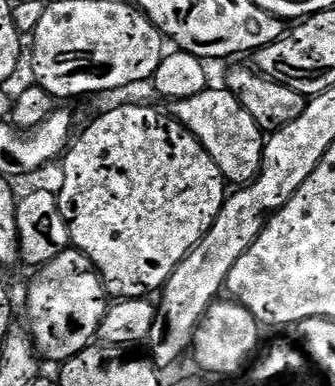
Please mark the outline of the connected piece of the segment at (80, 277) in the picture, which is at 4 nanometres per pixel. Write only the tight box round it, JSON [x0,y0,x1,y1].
[27,250,109,362]

